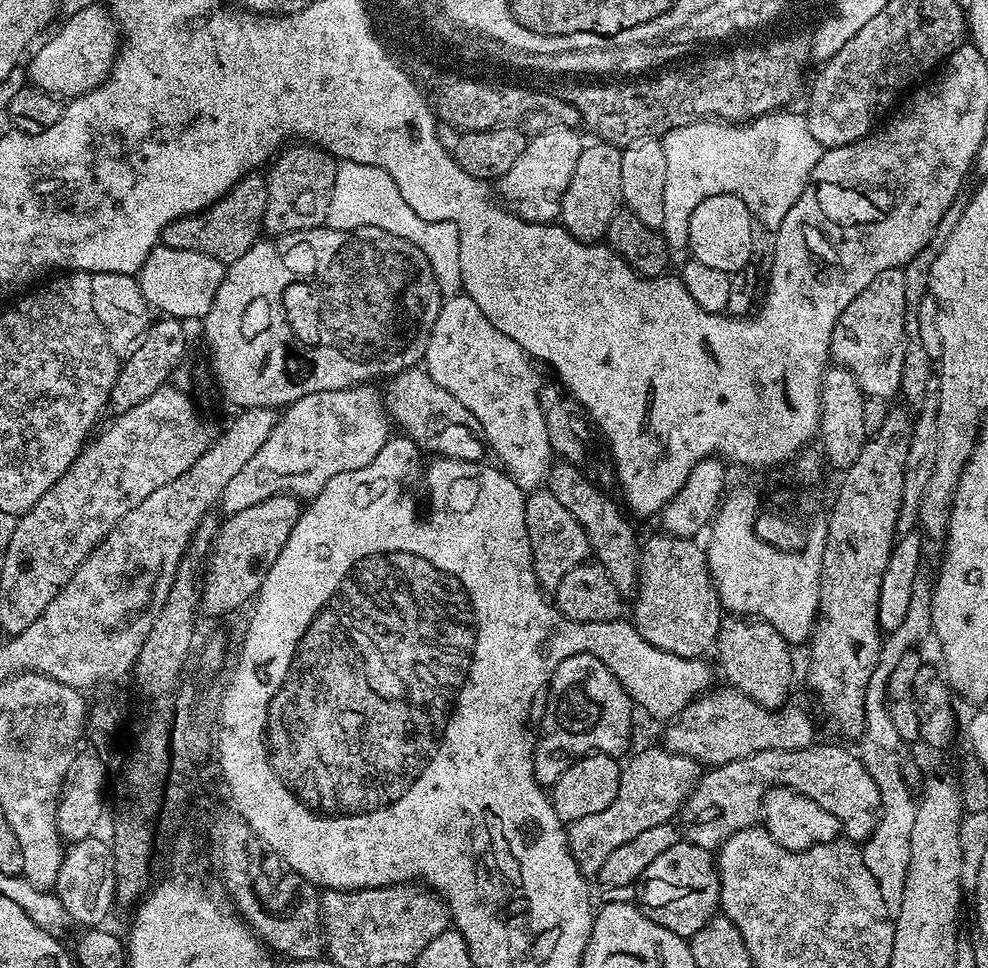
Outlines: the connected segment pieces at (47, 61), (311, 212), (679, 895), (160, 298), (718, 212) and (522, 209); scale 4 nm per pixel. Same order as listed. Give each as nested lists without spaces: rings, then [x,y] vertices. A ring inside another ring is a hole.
[[[100,4],[69,15],[65,24],[37,50],[31,53],[28,76],[42,92],[57,98],[75,98],[94,90],[108,79],[116,63],[118,25],[108,10]]]
[[[296,142],[285,147],[271,161],[269,172],[266,172],[263,231],[275,238],[288,232],[325,227],[330,214],[330,194],[334,190],[337,163],[336,157],[314,144]]]
[[[677,842],[674,846],[670,846],[670,850],[658,854],[658,858],[650,862],[650,866],[646,866],[646,870],[634,885],[634,891],[638,907],[646,918],[650,918],[658,926],[674,934],[691,938],[694,934],[698,934],[698,930],[702,930],[702,926],[706,926],[706,922],[710,922],[712,916],[717,915],[720,907],[720,872],[716,869],[716,861],[709,849],[687,842]]]
[[[157,244],[141,266],[137,280],[151,309],[156,308],[173,319],[198,320],[209,312],[225,271],[225,265],[204,252],[176,250]]]
[[[718,194],[698,202],[688,223],[687,251],[691,259],[703,262],[714,270],[737,272],[742,266],[753,263],[752,257],[752,211],[734,194]]]
[[[555,128],[546,130],[542,134],[531,137],[528,145],[522,150],[522,155],[506,174],[498,181],[498,196],[501,201],[516,200],[515,211],[524,220],[529,220],[535,224],[551,224],[559,221],[560,203],[566,192],[566,186],[570,186],[570,178],[574,174],[574,166],[578,166],[578,158],[582,147],[581,133],[571,128]]]

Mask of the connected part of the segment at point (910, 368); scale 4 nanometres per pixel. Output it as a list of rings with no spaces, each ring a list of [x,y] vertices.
[[[956,199],[950,206],[950,210],[946,210],[946,214],[942,214],[942,222],[938,222],[936,227],[936,236],[930,238],[927,246],[918,250],[918,254],[914,254],[914,258],[909,264],[903,267],[904,277],[906,278],[906,310],[904,311],[902,382],[900,383],[899,395],[901,397],[905,396],[913,406],[921,403],[923,396],[926,394],[926,386],[934,378],[934,361],[930,358],[930,354],[926,354],[926,350],[922,346],[922,337],[918,334],[918,306],[929,295],[930,266],[934,266],[934,258],[938,258],[942,246],[946,246],[946,238],[952,233],[954,226],[958,226],[958,218],[962,218],[964,206],[965,201],[963,199]]]

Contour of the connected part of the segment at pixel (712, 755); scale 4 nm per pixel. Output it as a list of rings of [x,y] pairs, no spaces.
[[[713,687],[704,695],[696,697],[667,721],[663,747],[708,766],[734,762],[762,750],[796,752],[799,748],[813,747],[816,728],[806,709],[799,708],[795,702],[775,710],[763,708],[736,688],[723,687]]]

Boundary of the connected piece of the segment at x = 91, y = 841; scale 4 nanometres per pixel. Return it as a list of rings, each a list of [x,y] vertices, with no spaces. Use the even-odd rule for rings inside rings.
[[[93,834],[87,836],[84,840],[75,841],[67,849],[64,856],[64,862],[58,872],[54,893],[61,900],[62,905],[66,908],[66,913],[70,918],[80,926],[100,926],[105,922],[104,919],[113,911],[113,892],[115,890],[115,870],[112,861],[112,845],[107,839],[99,840],[99,835]]]

